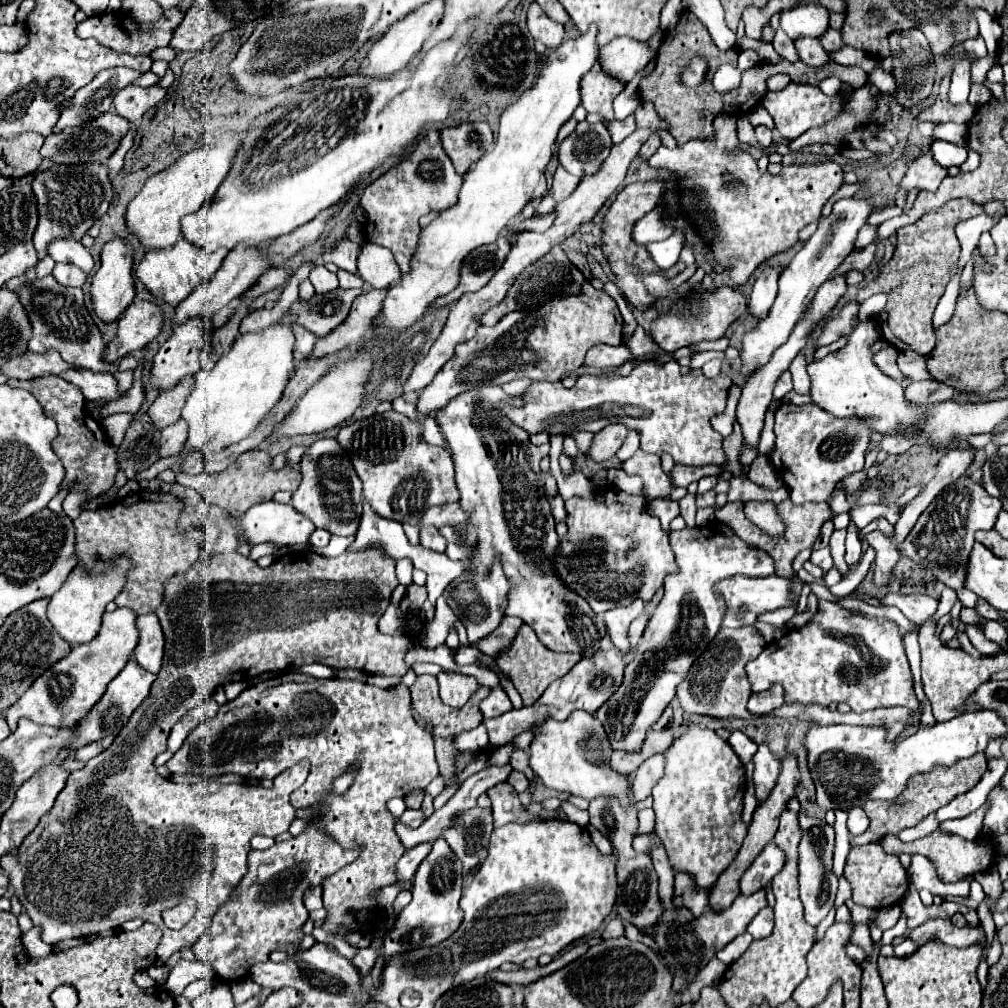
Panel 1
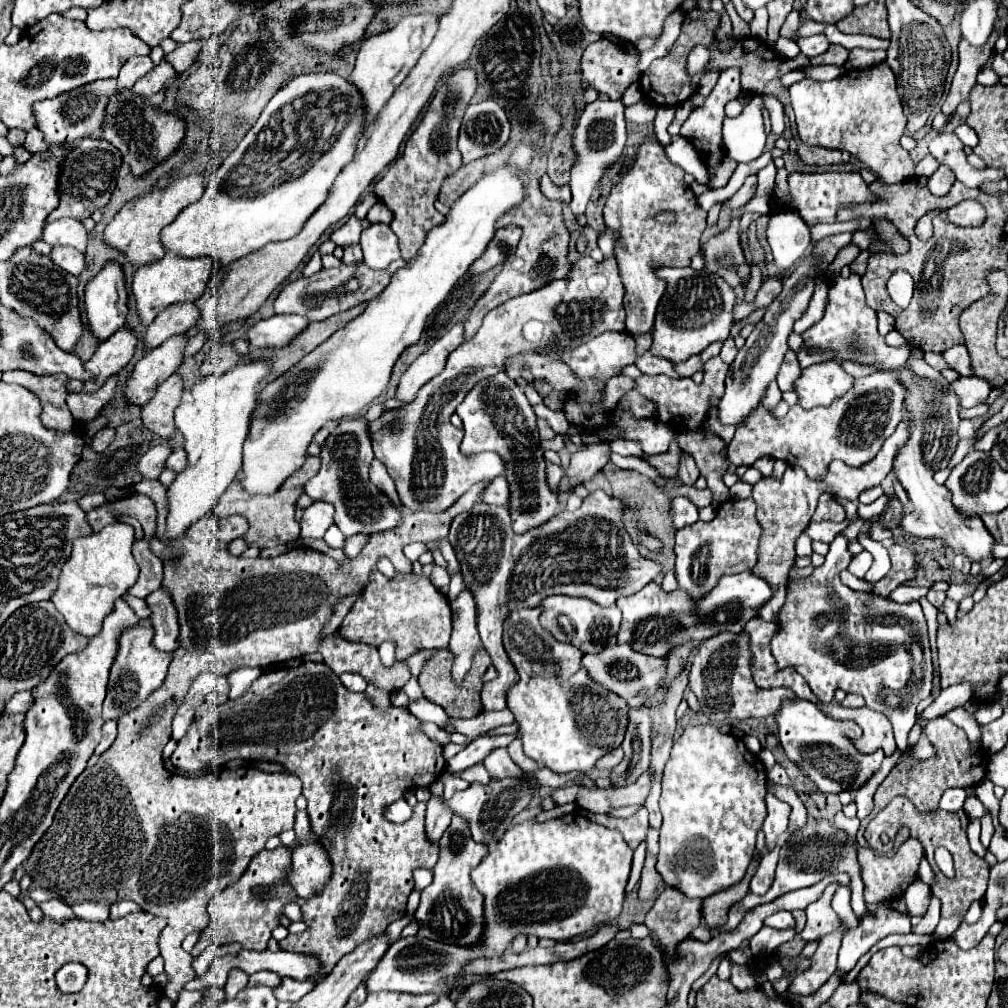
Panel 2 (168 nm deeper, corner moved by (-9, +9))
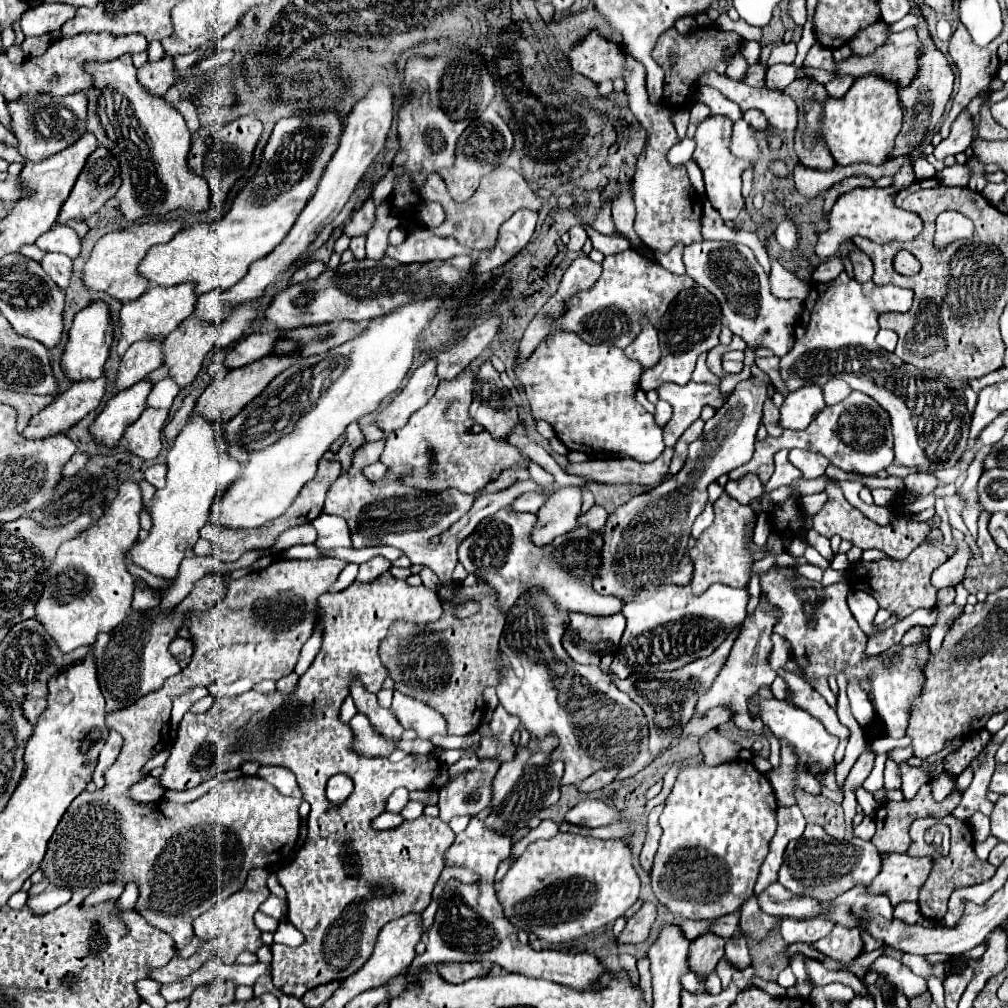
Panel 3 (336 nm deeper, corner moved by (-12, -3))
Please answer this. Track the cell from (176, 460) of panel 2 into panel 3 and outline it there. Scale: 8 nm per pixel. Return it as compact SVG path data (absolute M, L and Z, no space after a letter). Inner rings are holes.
M154 464L148 470L144 470L144 480L148 484L152 484L154 488L160 488L160 486L164 486L164 472L166 472L164 464Z

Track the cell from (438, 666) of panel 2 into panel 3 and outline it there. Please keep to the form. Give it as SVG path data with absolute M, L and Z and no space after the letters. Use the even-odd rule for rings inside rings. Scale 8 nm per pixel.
M484 580L474 586L456 584L456 598L474 598L480 602L480 612L464 620L454 618L454 604L442 596L440 604L444 614L430 624L394 622L380 642L380 660L394 680L394 690L416 698L436 712L440 712L448 724L450 736L472 734L486 710L482 690L494 686L496 678L496 642L504 628L504 612L496 606L496 592Z

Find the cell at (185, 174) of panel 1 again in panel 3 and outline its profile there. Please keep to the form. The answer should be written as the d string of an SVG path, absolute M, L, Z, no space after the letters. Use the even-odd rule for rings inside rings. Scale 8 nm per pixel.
M180 220L170 222L152 222L152 224L140 224L132 226L128 230L110 232L104 238L98 240L94 246L84 270L82 270L82 282L90 292L104 292L110 298L120 300L122 304L140 298L148 290L148 282L136 274L136 266L146 256L146 252L156 244L170 242L172 236L176 236L180 230Z

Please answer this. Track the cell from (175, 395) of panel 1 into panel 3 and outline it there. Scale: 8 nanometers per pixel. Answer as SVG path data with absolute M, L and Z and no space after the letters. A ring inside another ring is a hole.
M144 410L142 416L130 424L122 436L126 450L142 460L152 460L162 450L162 428L168 410Z

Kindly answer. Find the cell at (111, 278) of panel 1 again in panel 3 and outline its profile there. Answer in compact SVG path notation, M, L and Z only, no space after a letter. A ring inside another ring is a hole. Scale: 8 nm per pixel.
M92 302L88 308L80 310L74 316L72 328L68 332L68 342L64 346L62 352L62 360L60 366L66 374L68 380L72 382L80 382L80 380L96 380L102 376L102 366L108 358L108 350L112 346L112 324L110 324L110 316L108 316L108 306L104 302Z

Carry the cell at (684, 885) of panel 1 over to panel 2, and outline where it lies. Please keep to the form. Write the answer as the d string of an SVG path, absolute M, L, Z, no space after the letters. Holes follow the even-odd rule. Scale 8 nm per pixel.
M665 888L645 918L647 928L657 934L657 946L665 948L681 942L681 938L689 938L703 916L701 906L701 898L691 900L679 888Z

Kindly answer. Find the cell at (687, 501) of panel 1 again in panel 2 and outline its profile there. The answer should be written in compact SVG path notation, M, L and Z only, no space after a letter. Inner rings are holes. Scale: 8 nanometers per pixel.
M685 454L685 458L681 458L679 478L681 478L683 484L689 484L689 486L693 486L697 482L697 478L699 478L699 470L695 466L695 460L689 454Z

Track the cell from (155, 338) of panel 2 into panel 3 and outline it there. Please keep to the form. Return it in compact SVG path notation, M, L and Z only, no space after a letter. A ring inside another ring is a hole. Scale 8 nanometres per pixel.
M134 342L120 360L120 368L116 372L114 390L122 392L144 380L144 376L156 368L160 368L160 346L162 342Z

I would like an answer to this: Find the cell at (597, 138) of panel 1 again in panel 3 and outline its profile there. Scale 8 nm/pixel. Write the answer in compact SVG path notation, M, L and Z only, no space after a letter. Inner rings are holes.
M572 226L572 228L568 230L568 234L570 234L570 242L566 244L566 248L572 250L572 252L580 252L582 246L584 246L584 242L588 240L586 230L584 230L582 226Z

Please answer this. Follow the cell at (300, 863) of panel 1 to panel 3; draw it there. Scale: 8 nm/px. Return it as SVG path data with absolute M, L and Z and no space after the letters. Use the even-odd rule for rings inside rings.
M264 868L260 870L252 870L248 874L248 880L246 884L236 892L232 894L230 898L218 902L214 908L210 908L208 912L200 914L196 918L196 922L192 922L192 928L194 928L194 936L200 938L200 948L196 950L196 954L192 954L190 958L180 958L180 956L174 956L166 966L162 968L154 968L148 972L148 976L156 982L174 982L174 980L180 980L180 978L186 978L192 970L198 970L208 958L212 956L220 956L226 964L234 964L238 954L248 950L248 952L256 952L260 946L262 946L262 940L260 940L260 930L256 928L252 916L254 912L258 910L258 906L270 896L270 890L266 886L266 878L268 878L268 872Z

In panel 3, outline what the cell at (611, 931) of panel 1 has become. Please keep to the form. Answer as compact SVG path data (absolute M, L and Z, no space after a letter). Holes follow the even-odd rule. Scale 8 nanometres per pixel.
M644 956L637 961L637 969L639 973L639 986L644 994L644 999L652 1007L652 985L651 985L651 973L650 973L650 962L648 956Z

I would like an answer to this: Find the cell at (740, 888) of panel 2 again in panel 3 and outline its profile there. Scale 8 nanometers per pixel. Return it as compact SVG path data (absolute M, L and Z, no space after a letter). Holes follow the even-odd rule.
M704 934L690 944L688 952L688 968L698 978L706 978L716 970L716 964L724 958L726 940L716 934Z

